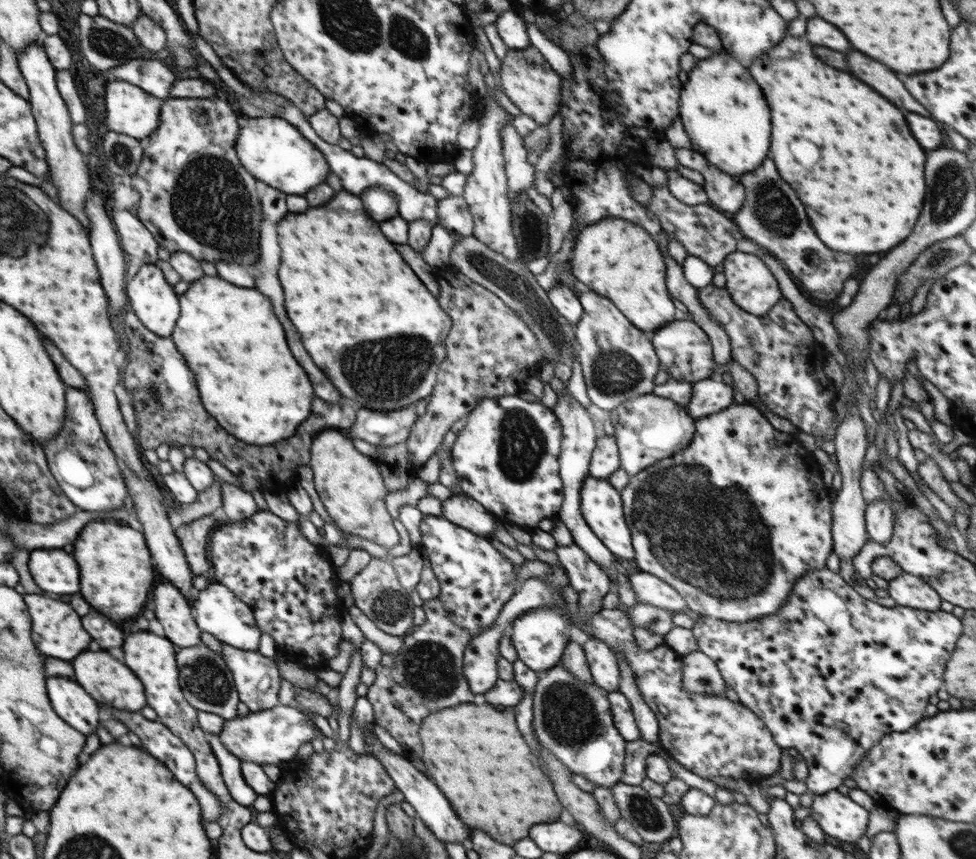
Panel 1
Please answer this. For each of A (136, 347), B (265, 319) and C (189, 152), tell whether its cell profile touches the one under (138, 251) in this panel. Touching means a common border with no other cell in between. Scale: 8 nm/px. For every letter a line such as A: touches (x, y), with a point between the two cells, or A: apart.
A: apart
B: apart
C: touches (148, 230)

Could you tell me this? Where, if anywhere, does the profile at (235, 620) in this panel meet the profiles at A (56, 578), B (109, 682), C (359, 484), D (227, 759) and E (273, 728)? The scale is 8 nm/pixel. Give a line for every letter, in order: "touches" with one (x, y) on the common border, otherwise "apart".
A: apart
B: apart
C: apart
D: apart
E: apart

